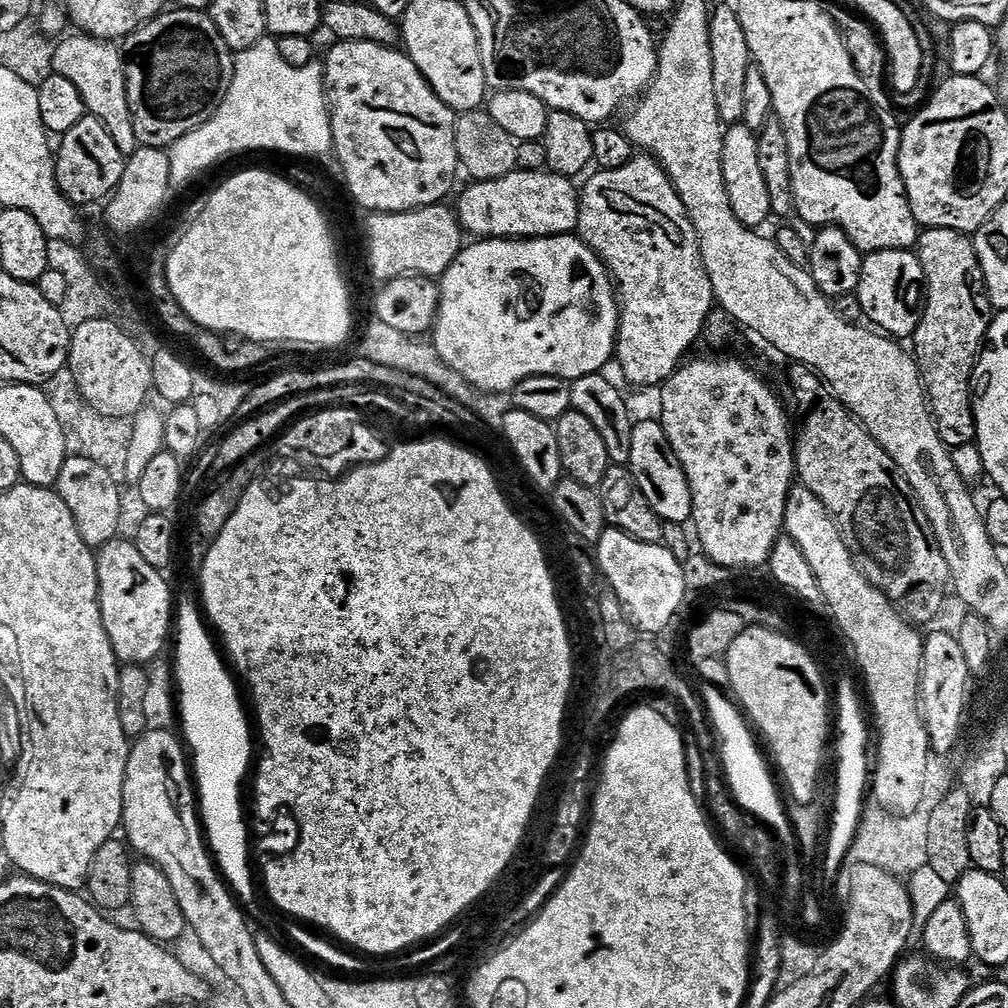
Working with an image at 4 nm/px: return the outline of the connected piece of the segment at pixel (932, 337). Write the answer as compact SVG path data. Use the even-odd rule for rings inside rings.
M949 228L923 229L918 236L918 255L924 268L926 303L922 308L920 324L916 327L914 359L920 367L925 385L930 386L931 399L952 400L955 396L962 395L968 384L970 388L974 365L988 335L988 327L994 319L988 303L988 290L984 287L984 275L976 257L976 245L965 233Z

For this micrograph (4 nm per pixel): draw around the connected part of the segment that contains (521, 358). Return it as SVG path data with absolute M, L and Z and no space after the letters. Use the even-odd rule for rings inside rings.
M576 234L562 236L533 236L531 238L480 238L467 246L461 247L456 260L439 277L440 307L436 311L436 320L430 337L436 343L434 352L446 366L473 385L481 393L509 393L520 380L531 376L556 376L567 382L582 378L584 375L599 373L607 360L613 359L616 350L616 337L620 323L618 296L614 291L614 281L604 266L604 261L597 256L589 244L585 244Z

